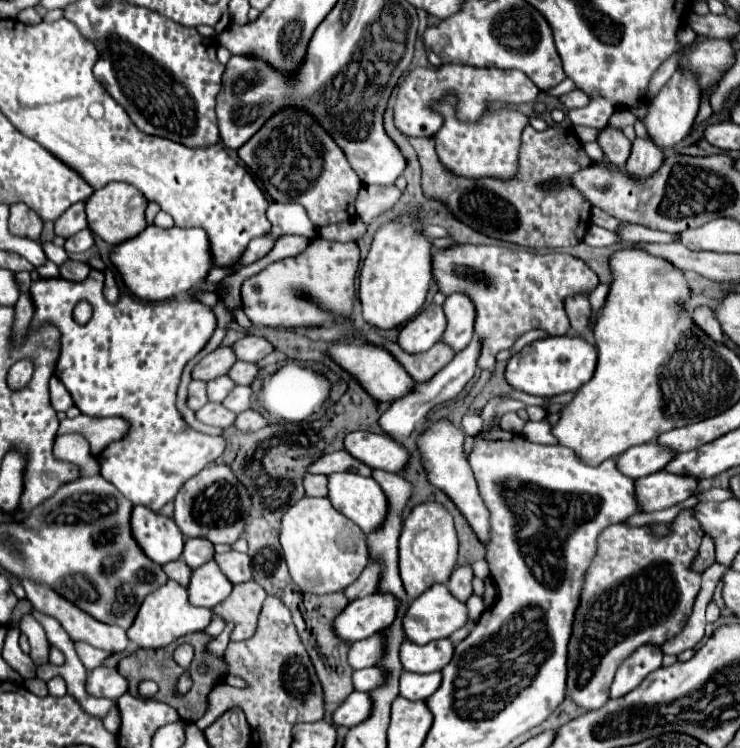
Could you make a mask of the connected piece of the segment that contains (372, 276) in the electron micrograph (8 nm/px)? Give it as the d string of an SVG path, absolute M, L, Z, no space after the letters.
M416 221L408 223L388 223L378 229L374 235L368 257L364 259L360 271L360 303L362 317L366 323L378 329L394 329L408 323L424 305L430 279L430 241L418 233L420 227Z

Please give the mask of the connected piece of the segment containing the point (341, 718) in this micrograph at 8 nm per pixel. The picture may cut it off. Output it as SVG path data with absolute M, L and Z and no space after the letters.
M352 691L346 701L334 711L332 719L334 725L344 725L344 727L354 727L358 723L362 723L372 709L372 701L368 697L368 693L360 693L360 691Z

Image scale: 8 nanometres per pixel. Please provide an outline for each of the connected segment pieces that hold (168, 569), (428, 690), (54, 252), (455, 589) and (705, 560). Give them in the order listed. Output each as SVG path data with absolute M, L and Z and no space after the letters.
M182 559L166 563L166 565L162 565L162 569L164 569L164 573L168 575L168 579L172 579L172 581L180 583L182 587L186 587L186 585L188 585L190 575L192 575L192 569L190 569Z
M404 671L400 677L400 697L410 701L424 701L440 687L440 673L430 673L428 677L420 673Z
M44 243L42 247L44 247L44 251L46 251L46 257L48 257L52 263L56 263L58 267L64 265L64 263L70 259L68 253L66 253L62 247L56 247L56 245L52 245L52 243Z
M464 565L464 567L456 567L450 581L448 581L450 593L462 603L466 603L470 599L470 595L474 593L472 591L472 575L474 573L472 573L470 565Z
M704 535L702 547L700 547L700 553L698 553L698 559L696 559L696 569L704 571L712 561L716 561L716 555L714 555L714 541L712 541L710 535Z

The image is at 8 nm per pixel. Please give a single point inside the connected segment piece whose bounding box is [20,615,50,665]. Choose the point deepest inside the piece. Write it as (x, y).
(29, 626)

